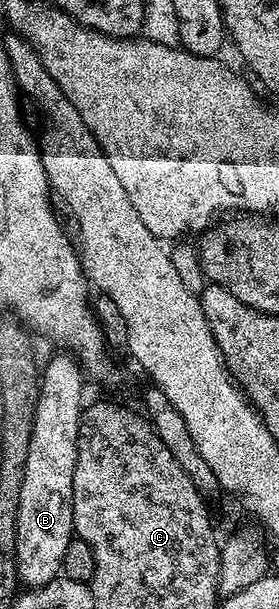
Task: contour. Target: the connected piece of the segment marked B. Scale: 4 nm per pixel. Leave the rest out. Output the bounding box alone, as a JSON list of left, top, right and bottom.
[16,356,86,587]

